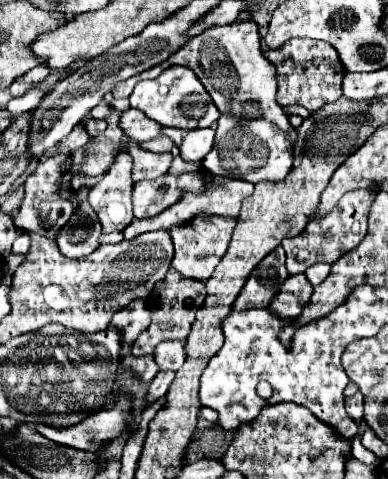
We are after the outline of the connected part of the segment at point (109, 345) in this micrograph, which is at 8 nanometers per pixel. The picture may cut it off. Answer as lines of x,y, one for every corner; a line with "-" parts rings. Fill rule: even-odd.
104,330
100,334
100,344
104,344
104,348
108,352
112,352
112,362
118,362
120,358
120,342
122,342
122,336
118,330

